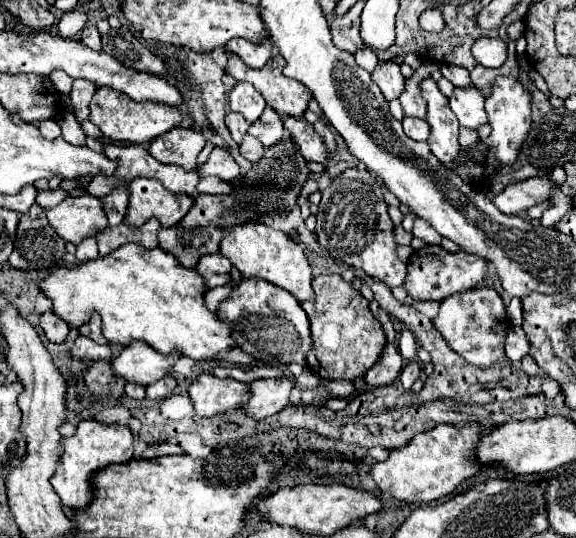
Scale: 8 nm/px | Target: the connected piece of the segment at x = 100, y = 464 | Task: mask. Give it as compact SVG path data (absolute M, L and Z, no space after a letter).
M82 420L76 426L76 434L62 440L62 454L56 466L54 476L50 478L50 484L54 486L56 494L62 498L64 508L86 508L92 500L90 490L90 478L92 472L110 466L110 464L122 464L132 458L134 452L134 434L128 426L122 424L104 424L98 420Z

